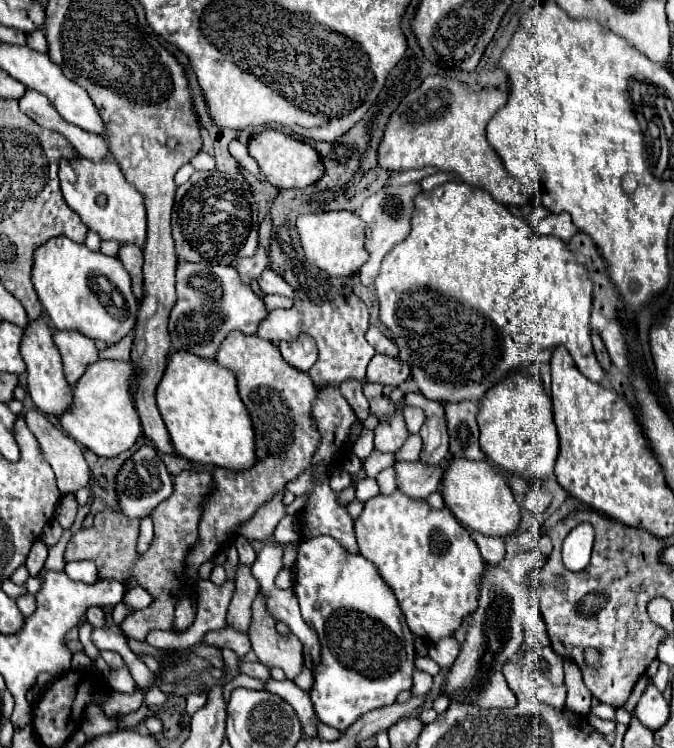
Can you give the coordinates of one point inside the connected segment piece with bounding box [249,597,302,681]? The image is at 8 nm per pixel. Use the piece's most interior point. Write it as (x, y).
(272, 649)

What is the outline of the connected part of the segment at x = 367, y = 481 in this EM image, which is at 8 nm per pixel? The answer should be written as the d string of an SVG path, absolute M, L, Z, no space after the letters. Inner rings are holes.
M364 477L356 483L356 499L360 499L360 503L366 503L368 499L376 497L380 491L378 491L378 483L376 479L370 479L370 477Z

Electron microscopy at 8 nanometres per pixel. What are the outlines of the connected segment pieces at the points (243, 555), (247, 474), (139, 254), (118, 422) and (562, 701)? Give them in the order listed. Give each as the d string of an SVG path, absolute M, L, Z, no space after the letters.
M238 537L236 539L236 549L238 549L238 555L240 555L240 563L246 563L246 565L252 565L254 559L256 559L256 553L250 545L250 541L246 537Z
M230 333L224 343L218 349L216 355L218 365L230 369L236 375L238 381L238 391L240 397L250 413L252 419L252 427L254 427L254 437L256 437L256 463L246 469L246 471L228 471L228 469L214 469L212 473L212 489L206 495L204 503L202 503L202 519L200 519L200 543L192 549L190 553L190 569L188 573L192 573L190 577L196 579L198 577L198 567L208 561L212 555L216 555L218 551L222 551L226 547L226 543L234 541L238 535L238 527L244 525L262 505L266 505L268 501L272 501L272 497L276 493L286 493L286 485L288 481L294 481L302 471L306 471L312 463L312 457L316 455L316 449L320 447L320 433L316 429L316 423L312 421L312 401L318 395L318 389L312 381L312 377L304 371L294 369L292 365L288 365L278 347L274 347L270 341L264 341L256 335L242 335L242 333Z
M120 245L118 259L122 261L124 269L130 273L132 279L132 291L136 299L140 301L144 291L142 291L142 261L144 261L144 251L138 245Z
M96 361L88 365L86 373L72 387L74 397L70 409L58 419L62 431L98 457L116 457L128 451L136 443L136 437L142 435L130 395L130 377L132 365L124 361Z
M546 681L546 687L540 687L538 695L540 695L540 699L544 703L548 703L548 705L552 705L556 709L564 709L564 705L566 705L566 687L564 685L562 687L554 687L554 685L550 685Z

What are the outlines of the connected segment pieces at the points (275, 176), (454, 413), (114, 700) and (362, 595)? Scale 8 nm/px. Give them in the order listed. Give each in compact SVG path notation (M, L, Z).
M266 129L258 135L254 135L248 143L248 151L258 161L258 167L264 173L264 177L276 189L302 189L302 187L316 183L324 173L324 165L322 165L318 153L308 143L304 143L300 139L292 139L290 135L286 135L282 131Z
M460 401L444 405L448 435L450 435L450 453L454 457L466 459L484 459L480 445L478 445L478 403L474 401Z
M138 689L134 695L124 695L124 693L110 693L110 697L106 697L104 703L104 711L108 711L110 715L118 713L118 715L126 715L130 711L136 711L144 701L144 693Z
M320 535L306 539L300 543L298 551L294 569L294 593L300 601L302 617L320 639L320 665L314 669L314 685L310 689L310 697L320 721L338 731L346 731L364 713L396 703L398 693L412 687L416 657L414 635L406 625L392 589L380 577L376 565L372 565L360 553L348 553L334 537Z

